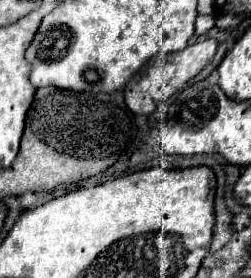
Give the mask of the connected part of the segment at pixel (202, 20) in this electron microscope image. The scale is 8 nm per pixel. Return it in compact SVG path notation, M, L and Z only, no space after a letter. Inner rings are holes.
M197 16L197 24L195 24L195 36L205 34L207 30L211 30L215 24L213 16Z

